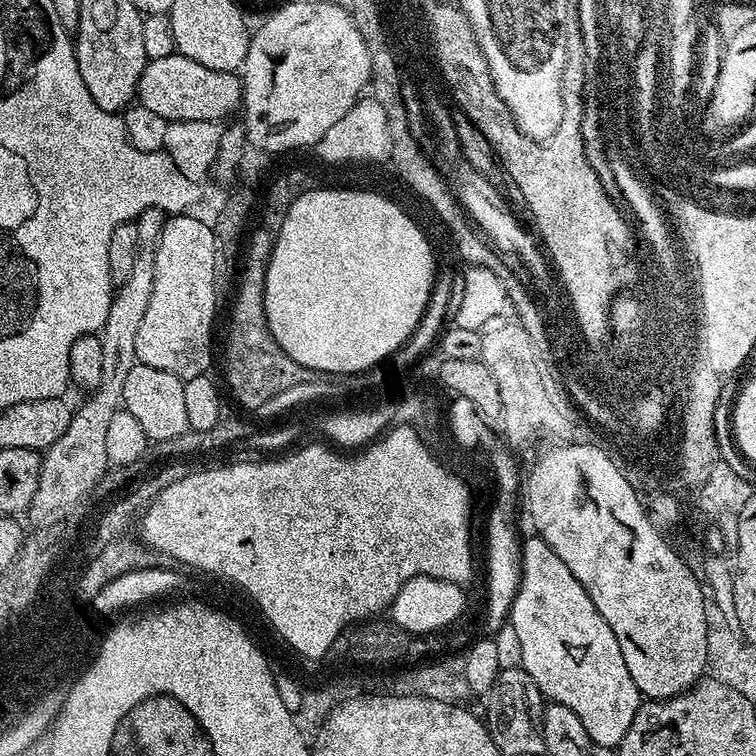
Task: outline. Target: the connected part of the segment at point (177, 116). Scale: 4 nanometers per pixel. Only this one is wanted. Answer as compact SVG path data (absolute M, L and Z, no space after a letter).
M173 54L166 58L149 60L142 70L136 96L139 104L146 106L146 110L169 122L202 122L213 120L215 116L223 116L227 121L228 115L241 107L244 85L235 72L210 70L201 63L194 62L194 58Z

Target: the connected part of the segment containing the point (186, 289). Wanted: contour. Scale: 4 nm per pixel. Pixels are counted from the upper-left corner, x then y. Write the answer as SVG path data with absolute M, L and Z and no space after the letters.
M179 216L168 224L168 232L162 230L160 241L156 247L156 265L154 266L154 294L150 294L150 306L146 306L146 314L142 318L142 326L138 326L138 346L136 359L146 366L154 366L154 370L166 370L180 380L189 380L205 375L212 368L214 361L208 356L208 316L212 316L212 236L200 228L200 223L188 216Z

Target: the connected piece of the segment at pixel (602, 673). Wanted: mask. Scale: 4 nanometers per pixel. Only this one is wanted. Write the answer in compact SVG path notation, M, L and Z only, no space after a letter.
M535 534L525 535L520 546L520 585L510 623L522 644L519 667L534 678L545 701L574 710L593 745L610 749L619 746L640 709L640 691L630 678L630 670L626 670L626 658L622 658L614 630L606 626L606 618L598 614L590 594L582 590L582 582Z

